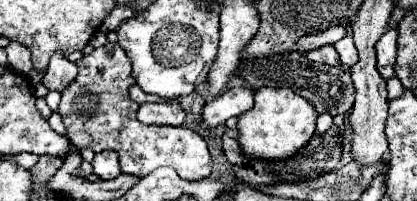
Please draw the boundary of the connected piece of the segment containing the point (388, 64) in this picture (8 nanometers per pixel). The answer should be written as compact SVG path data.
M388 27L384 35L376 43L376 55L378 55L378 71L384 79L390 79L394 75L394 61L396 61L396 27Z

